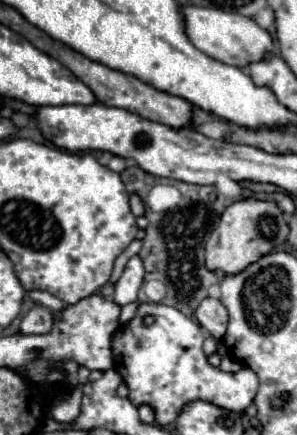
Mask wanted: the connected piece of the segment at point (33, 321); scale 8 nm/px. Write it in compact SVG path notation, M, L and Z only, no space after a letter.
M34 307L26 317L24 321L20 323L18 331L20 333L48 333L50 327L54 323L54 315L48 311L48 309L42 309L42 307Z

